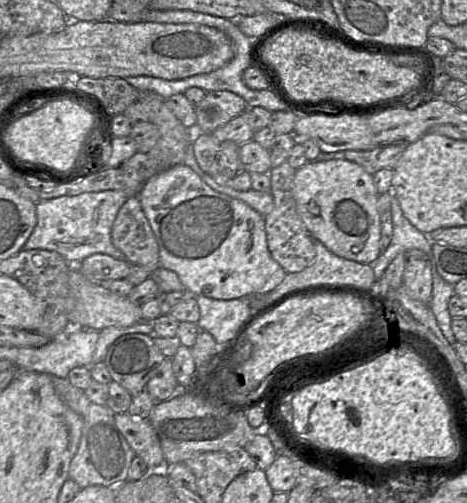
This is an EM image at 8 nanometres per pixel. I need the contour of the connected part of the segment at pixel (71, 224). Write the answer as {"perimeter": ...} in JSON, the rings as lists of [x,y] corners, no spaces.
{"perimeter":[[[104,190],[41,201],[36,204],[37,224],[22,250],[54,251],[69,264],[79,264],[84,258],[95,253],[127,261],[124,253],[117,249],[111,240],[114,220],[127,199],[127,194],[121,190]]]}

